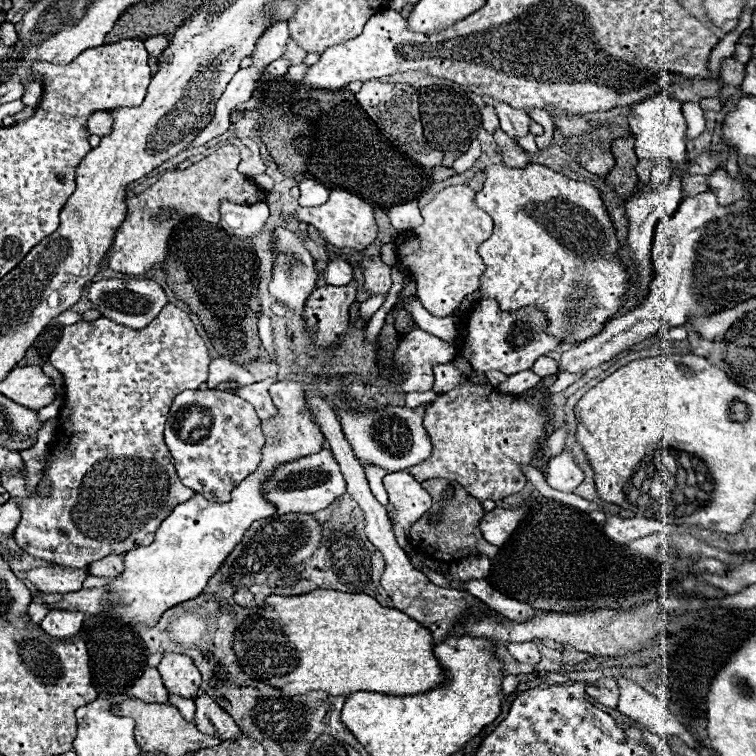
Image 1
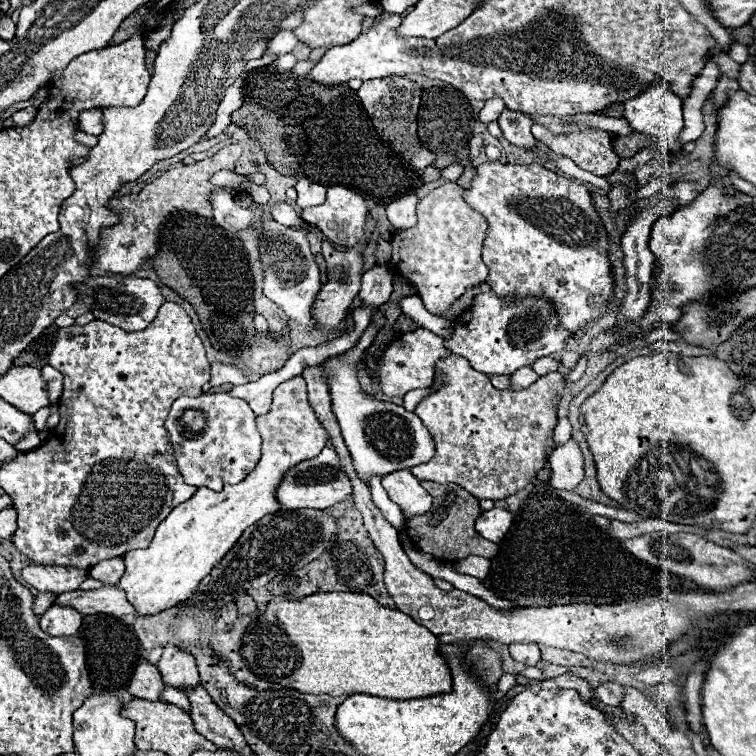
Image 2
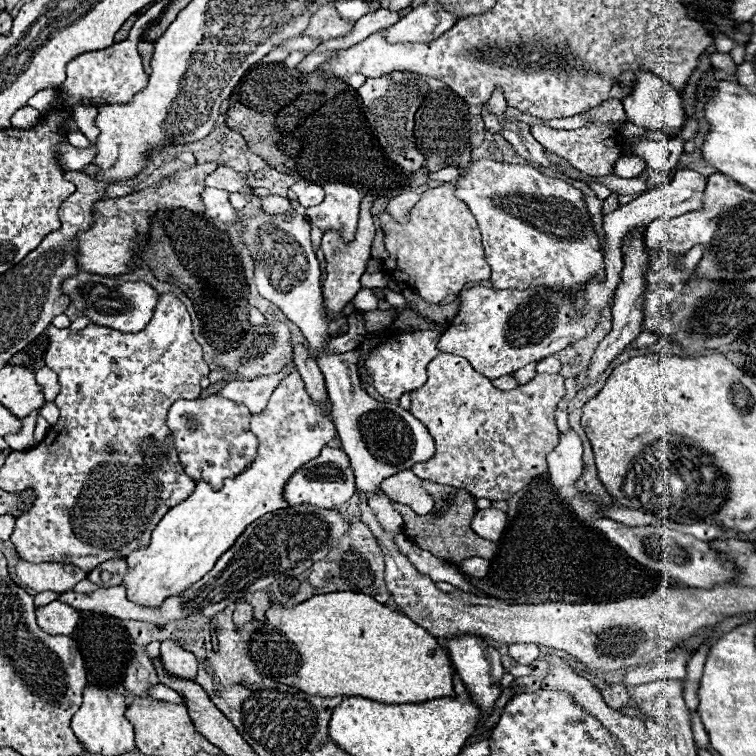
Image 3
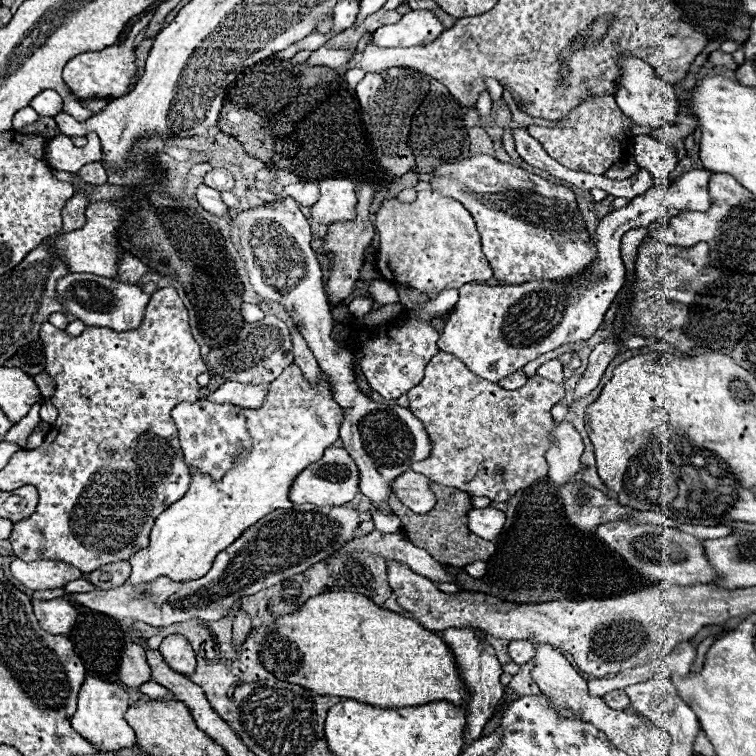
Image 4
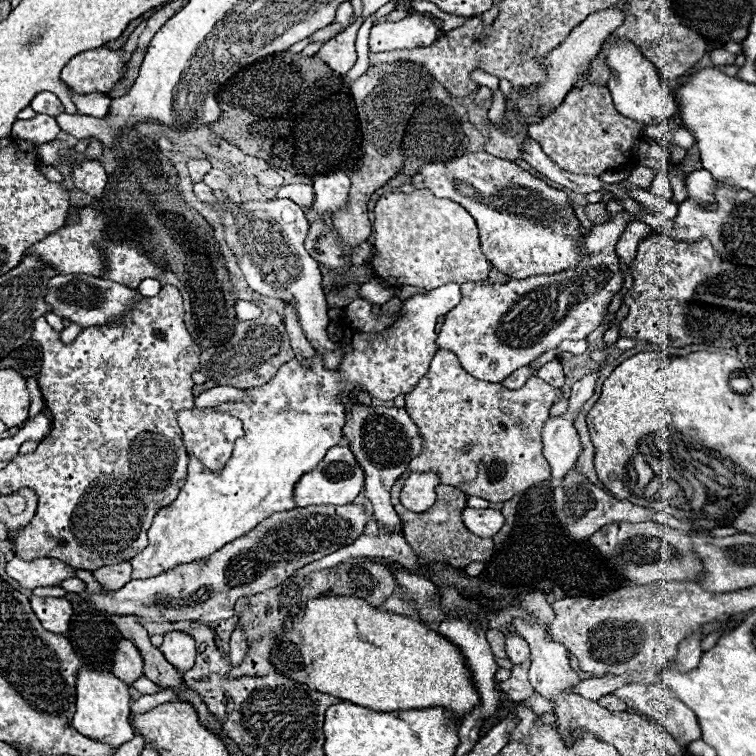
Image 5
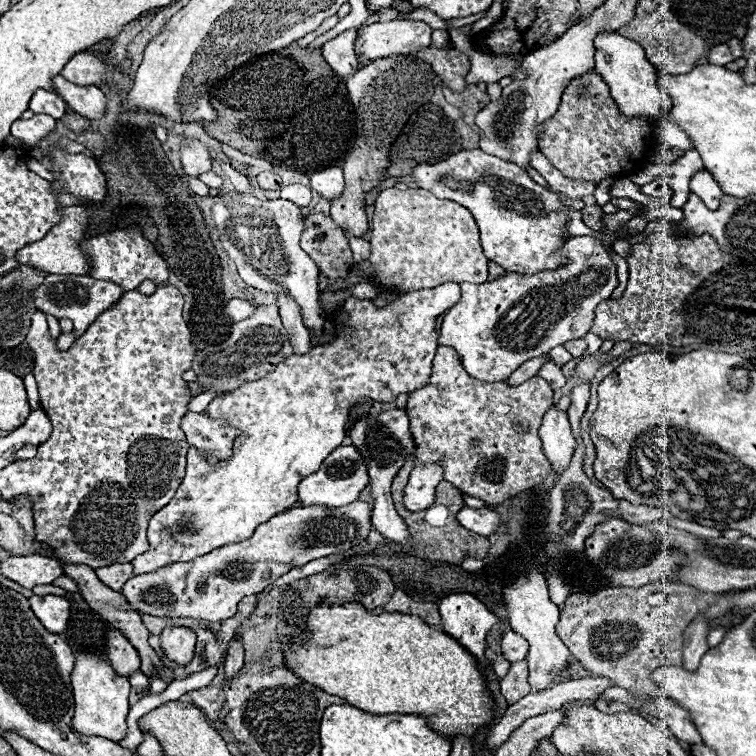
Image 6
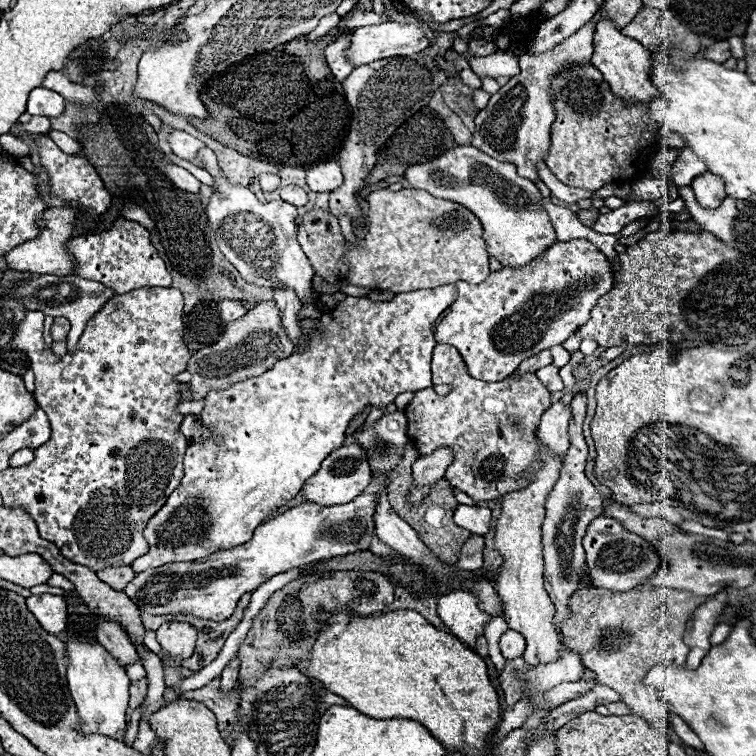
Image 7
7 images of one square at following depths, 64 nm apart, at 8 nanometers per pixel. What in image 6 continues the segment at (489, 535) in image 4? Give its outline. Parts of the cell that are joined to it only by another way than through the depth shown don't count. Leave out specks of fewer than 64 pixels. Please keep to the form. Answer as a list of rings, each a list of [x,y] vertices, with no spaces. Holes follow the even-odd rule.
[[[462,506],[456,514],[456,520],[470,532],[476,532],[480,536],[490,536],[500,526],[500,516],[492,508],[468,508]]]

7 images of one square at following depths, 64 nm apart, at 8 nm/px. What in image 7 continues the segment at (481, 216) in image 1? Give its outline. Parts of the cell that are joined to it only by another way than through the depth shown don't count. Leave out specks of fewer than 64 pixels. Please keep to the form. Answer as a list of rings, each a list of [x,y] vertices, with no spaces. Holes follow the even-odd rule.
[[[388,188],[376,190],[370,196],[366,196],[366,202],[368,202],[368,214],[366,214],[366,222],[364,222],[366,224],[364,226],[364,238],[358,238],[358,244],[352,244],[352,242],[344,240],[346,250],[342,254],[342,260],[344,260],[344,264],[348,264],[348,274],[346,274],[346,282],[348,284],[360,286],[360,288],[368,288],[368,290],[388,290],[388,292],[400,294],[400,292],[420,290],[420,288],[438,288],[438,286],[444,286],[444,284],[454,284],[458,280],[464,280],[468,284],[480,284],[480,282],[484,282],[488,278],[490,268],[488,268],[488,250],[484,246],[484,240],[482,240],[482,224],[462,204],[456,204],[456,202],[450,202],[450,200],[442,200],[442,198],[434,198],[428,192],[414,190],[414,188],[404,188],[404,190],[398,190],[398,192],[392,192]]]

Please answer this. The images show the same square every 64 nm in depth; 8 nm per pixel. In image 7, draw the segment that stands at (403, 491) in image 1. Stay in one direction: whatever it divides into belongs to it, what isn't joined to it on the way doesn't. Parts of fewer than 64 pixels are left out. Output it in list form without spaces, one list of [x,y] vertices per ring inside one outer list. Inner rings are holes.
[[[438,448],[428,456],[420,456],[414,464],[412,464],[412,478],[414,478],[414,490],[410,492],[410,500],[422,502],[424,496],[428,494],[428,486],[436,480],[444,478],[446,468],[452,464],[454,460],[454,452],[450,448]]]

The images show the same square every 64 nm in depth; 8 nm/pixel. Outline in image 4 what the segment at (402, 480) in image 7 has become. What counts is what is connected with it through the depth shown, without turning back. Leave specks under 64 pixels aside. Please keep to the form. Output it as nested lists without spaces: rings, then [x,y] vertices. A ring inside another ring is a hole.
[[[432,484],[432,490],[438,498],[436,506],[426,512],[426,514],[414,514],[410,508],[406,508],[398,498],[396,494],[392,492],[390,494],[390,508],[392,512],[402,520],[402,532],[406,534],[406,538],[426,550],[436,562],[440,564],[450,564],[450,566],[468,566],[470,562],[474,560],[482,560],[482,562],[488,562],[490,556],[494,554],[496,546],[494,542],[488,542],[488,540],[482,540],[480,536],[472,534],[466,526],[466,514],[472,510],[472,500],[466,492],[462,490],[456,490],[456,488],[450,488],[450,486],[440,486],[440,484]]]

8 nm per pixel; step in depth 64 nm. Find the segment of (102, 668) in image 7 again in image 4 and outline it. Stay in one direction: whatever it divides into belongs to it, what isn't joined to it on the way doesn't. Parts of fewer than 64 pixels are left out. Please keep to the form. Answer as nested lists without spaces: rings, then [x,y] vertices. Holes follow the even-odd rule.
[[[86,676],[80,686],[78,710],[72,716],[72,728],[102,752],[118,752],[122,748],[130,748],[136,738],[134,730],[128,726],[124,718],[124,712],[128,708],[130,708],[130,696],[122,684],[102,680],[96,676]]]

